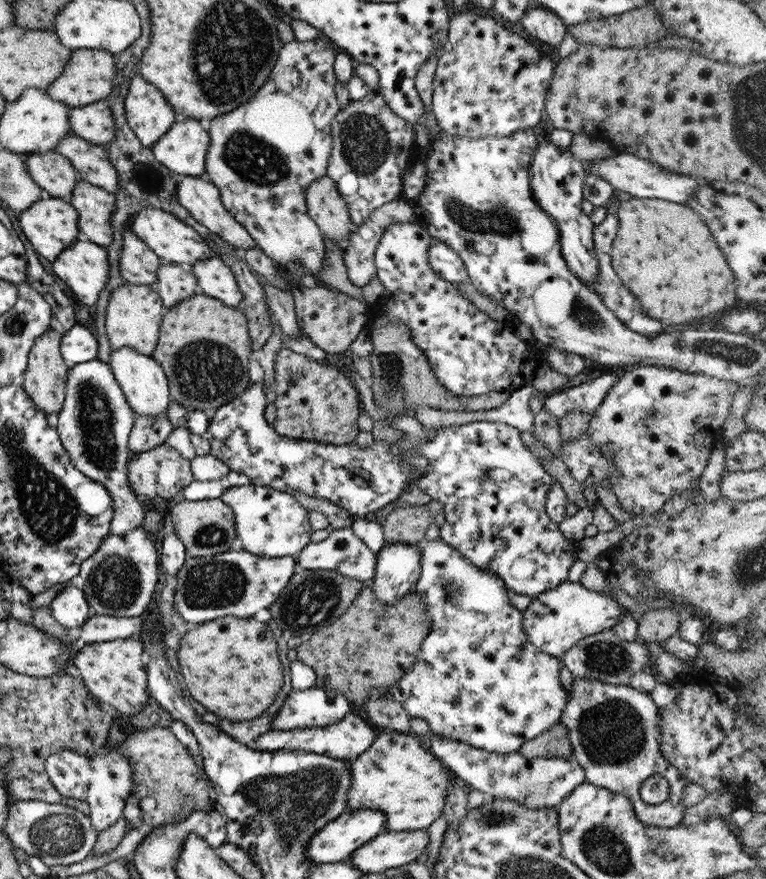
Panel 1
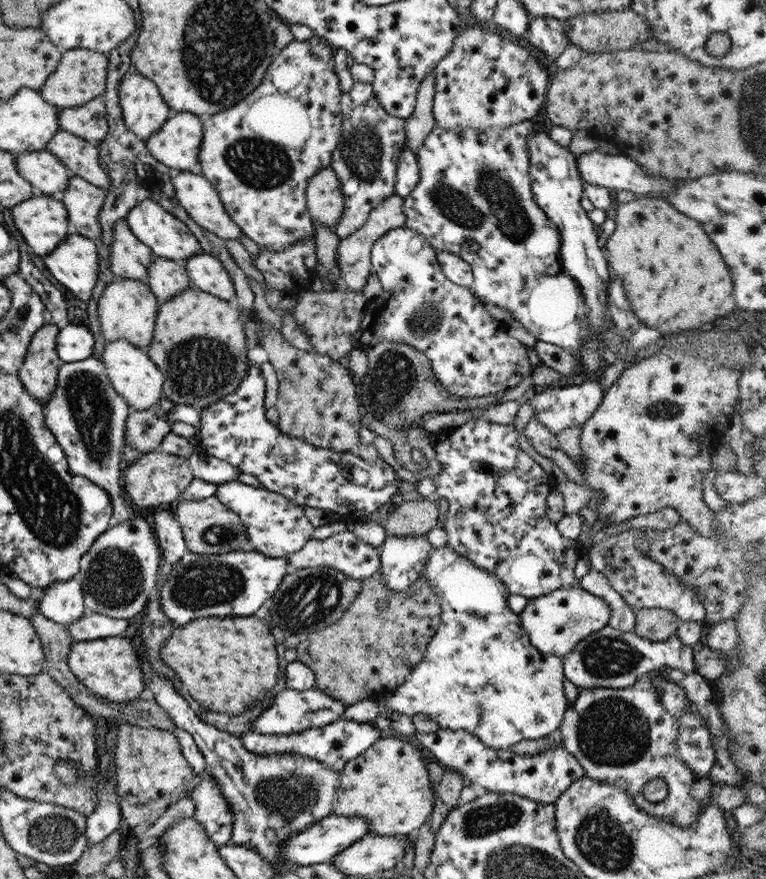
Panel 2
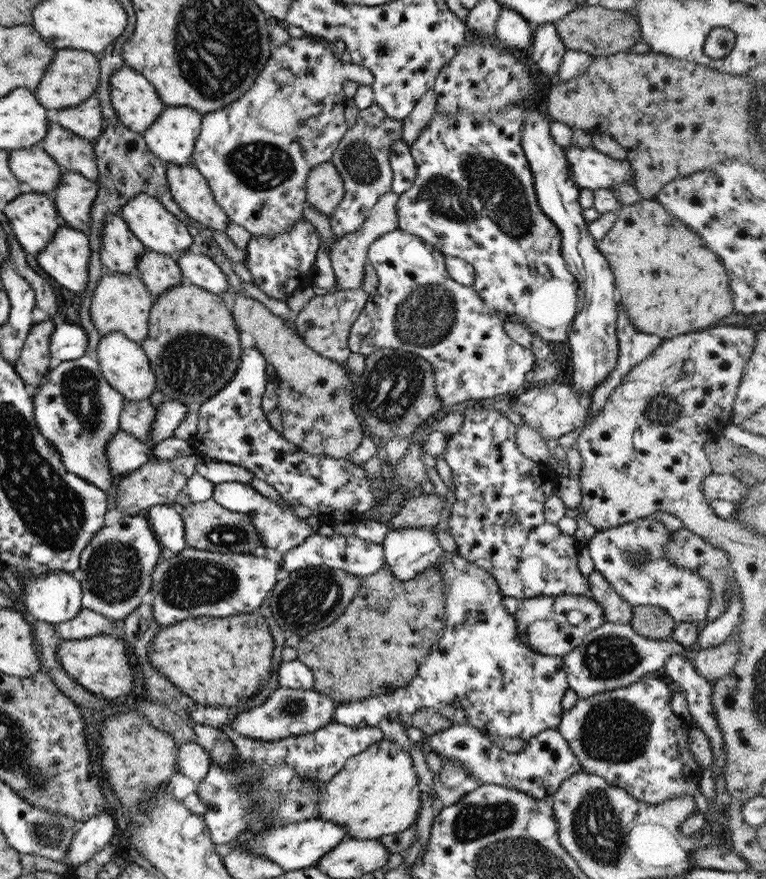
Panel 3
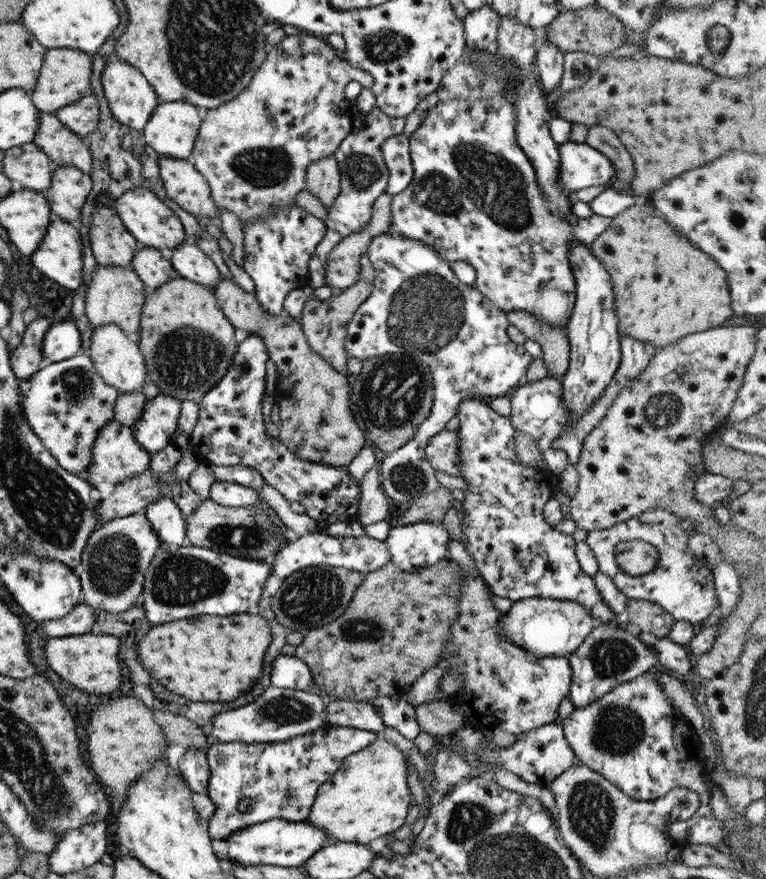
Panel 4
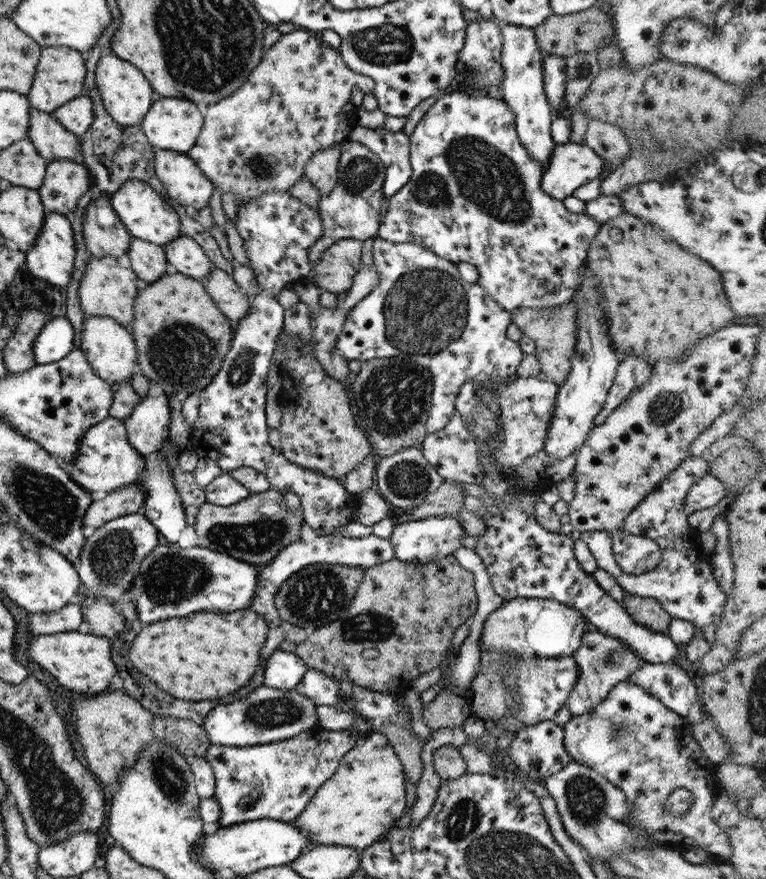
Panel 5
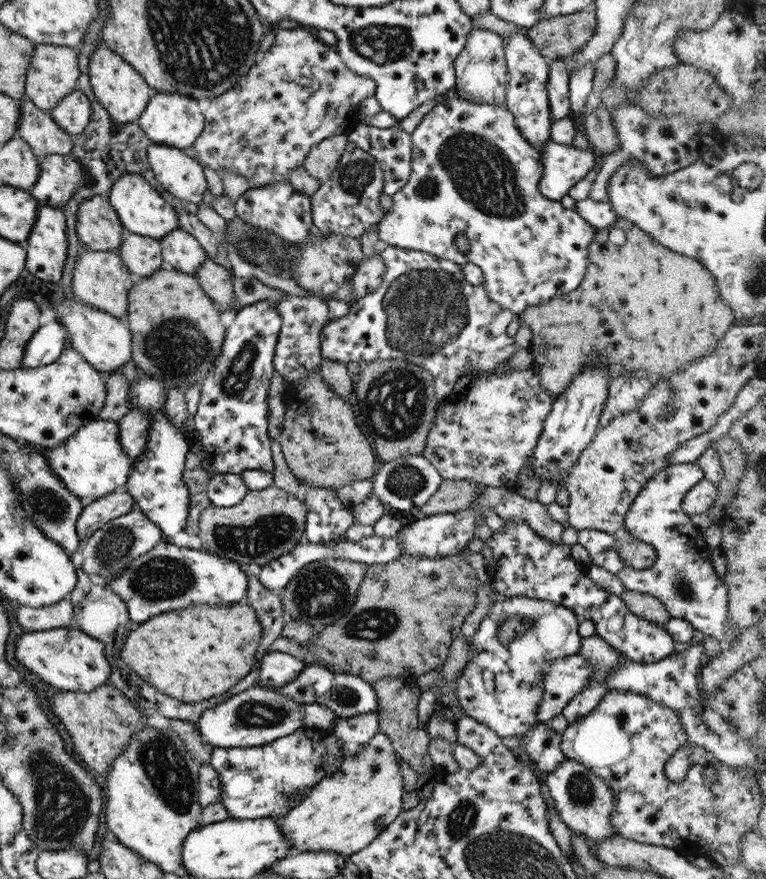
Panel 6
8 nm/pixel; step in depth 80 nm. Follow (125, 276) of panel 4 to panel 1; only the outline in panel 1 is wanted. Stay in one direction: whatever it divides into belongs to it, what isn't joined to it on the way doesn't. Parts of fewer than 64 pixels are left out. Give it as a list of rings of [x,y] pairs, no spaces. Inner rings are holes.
[[[123,282],[110,290],[105,310],[105,336],[112,349],[128,346],[142,355],[151,356],[157,344],[161,317],[165,312],[162,300],[153,286]]]

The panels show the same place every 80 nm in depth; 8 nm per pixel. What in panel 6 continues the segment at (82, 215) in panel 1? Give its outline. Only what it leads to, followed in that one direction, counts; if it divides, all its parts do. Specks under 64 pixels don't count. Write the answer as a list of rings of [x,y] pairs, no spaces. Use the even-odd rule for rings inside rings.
[[[48,154],[38,158],[39,174],[31,187],[37,205],[60,209],[85,176],[69,155]]]

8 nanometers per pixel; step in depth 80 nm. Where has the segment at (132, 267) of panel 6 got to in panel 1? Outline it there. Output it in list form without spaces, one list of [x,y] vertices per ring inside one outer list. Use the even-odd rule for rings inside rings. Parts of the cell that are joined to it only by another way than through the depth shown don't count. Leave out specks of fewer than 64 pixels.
[[[161,262],[156,268],[153,287],[165,309],[199,292],[191,268]]]

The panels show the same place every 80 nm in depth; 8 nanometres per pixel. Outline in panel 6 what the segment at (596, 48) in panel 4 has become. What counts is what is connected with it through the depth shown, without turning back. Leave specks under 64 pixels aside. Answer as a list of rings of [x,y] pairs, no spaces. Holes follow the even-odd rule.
[[[590,9],[538,20],[526,34],[547,60],[568,59],[591,40],[595,27],[595,12]]]

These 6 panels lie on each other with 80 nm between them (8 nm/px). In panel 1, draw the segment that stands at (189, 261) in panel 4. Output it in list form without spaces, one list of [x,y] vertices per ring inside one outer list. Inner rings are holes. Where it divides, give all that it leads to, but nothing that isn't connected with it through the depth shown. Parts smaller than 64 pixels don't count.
[[[209,257],[190,267],[199,292],[220,300],[224,305],[236,307],[242,299],[230,268],[217,257]]]

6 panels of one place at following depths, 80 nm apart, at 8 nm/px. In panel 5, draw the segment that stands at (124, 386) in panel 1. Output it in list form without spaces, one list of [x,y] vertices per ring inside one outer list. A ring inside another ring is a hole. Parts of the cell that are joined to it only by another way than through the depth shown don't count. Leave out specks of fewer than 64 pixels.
[[[85,315],[82,318],[78,348],[87,359],[89,366],[109,384],[128,383],[131,368],[136,365],[136,349],[129,329],[106,316]]]

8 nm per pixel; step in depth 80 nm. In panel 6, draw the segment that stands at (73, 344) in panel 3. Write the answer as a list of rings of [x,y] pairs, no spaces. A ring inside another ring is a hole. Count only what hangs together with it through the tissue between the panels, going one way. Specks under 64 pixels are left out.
[[[51,319],[43,326],[40,324],[25,343],[20,368],[39,368],[51,364],[67,347],[64,328]]]

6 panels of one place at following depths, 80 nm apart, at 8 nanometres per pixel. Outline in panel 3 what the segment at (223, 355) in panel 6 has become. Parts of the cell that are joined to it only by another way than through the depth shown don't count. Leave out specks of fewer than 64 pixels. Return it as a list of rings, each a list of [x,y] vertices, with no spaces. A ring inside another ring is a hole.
[[[303,217],[297,219],[286,231],[274,237],[250,235],[244,249],[247,256],[244,266],[251,274],[252,282],[261,292],[275,300],[285,301],[295,289],[304,289],[312,284],[313,261],[317,257],[320,238],[315,227]],[[255,346],[244,348],[240,354],[240,361],[233,373],[232,379],[227,381],[213,396],[204,403],[196,406],[199,414],[196,422],[196,431],[190,437],[193,450],[213,461],[233,464],[251,471],[254,478],[269,484],[277,496],[288,505],[301,504],[311,510],[320,525],[332,523],[357,524],[363,520],[367,510],[381,502],[390,493],[389,482],[384,472],[383,478],[377,487],[371,485],[365,470],[359,465],[353,465],[348,459],[333,459],[321,454],[307,454],[301,449],[296,449],[274,429],[269,426],[265,415],[261,411],[261,394],[267,380],[266,362],[261,351]]]

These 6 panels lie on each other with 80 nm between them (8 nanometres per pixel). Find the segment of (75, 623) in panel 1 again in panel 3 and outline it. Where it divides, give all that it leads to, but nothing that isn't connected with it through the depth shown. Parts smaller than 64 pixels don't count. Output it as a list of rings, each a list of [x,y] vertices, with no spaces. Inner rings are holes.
[[[57,569],[47,571],[40,577],[21,575],[17,570],[13,570],[13,573],[15,573],[16,578],[19,578],[21,581],[21,589],[23,589],[21,602],[25,606],[24,609],[26,610],[25,612],[27,612],[27,617],[54,625],[61,621],[71,620],[82,607],[80,583],[71,577],[70,573],[58,571]]]

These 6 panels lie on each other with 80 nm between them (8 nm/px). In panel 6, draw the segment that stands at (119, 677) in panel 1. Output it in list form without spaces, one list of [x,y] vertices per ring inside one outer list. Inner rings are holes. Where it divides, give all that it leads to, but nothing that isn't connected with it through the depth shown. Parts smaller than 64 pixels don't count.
[[[63,627],[24,631],[14,642],[15,660],[49,687],[61,691],[91,692],[109,676],[109,664],[101,650],[103,644],[77,628]]]

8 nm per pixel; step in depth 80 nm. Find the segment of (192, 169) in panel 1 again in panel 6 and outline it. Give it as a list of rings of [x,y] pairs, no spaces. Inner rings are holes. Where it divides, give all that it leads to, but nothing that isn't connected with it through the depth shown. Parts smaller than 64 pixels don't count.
[[[153,92],[136,122],[151,143],[185,150],[192,146],[202,131],[204,117],[195,99],[179,93]]]

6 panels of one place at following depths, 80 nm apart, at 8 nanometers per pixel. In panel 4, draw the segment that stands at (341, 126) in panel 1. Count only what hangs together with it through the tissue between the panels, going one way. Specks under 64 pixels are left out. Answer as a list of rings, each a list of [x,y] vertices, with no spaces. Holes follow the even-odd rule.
[[[373,106],[371,111],[363,116],[363,123],[359,127],[353,127],[332,152],[339,169],[340,189],[333,202],[325,208],[324,235],[307,261],[309,285],[313,289],[317,286],[326,286],[324,264],[327,254],[333,249],[333,246],[336,246],[344,236],[357,234],[366,229],[372,215],[371,207],[375,199],[384,193],[384,188],[387,186],[388,172],[380,151],[380,144],[386,138],[401,134],[403,127],[403,118],[386,116]]]

